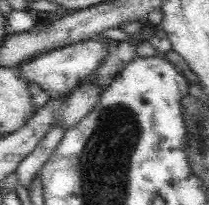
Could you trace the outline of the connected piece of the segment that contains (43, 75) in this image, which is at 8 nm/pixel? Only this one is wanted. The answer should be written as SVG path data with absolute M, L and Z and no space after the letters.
M98 38L61 47L36 56L32 61L18 64L19 75L25 81L37 83L48 95L50 100L65 98L84 78L88 78L108 55L107 47Z

